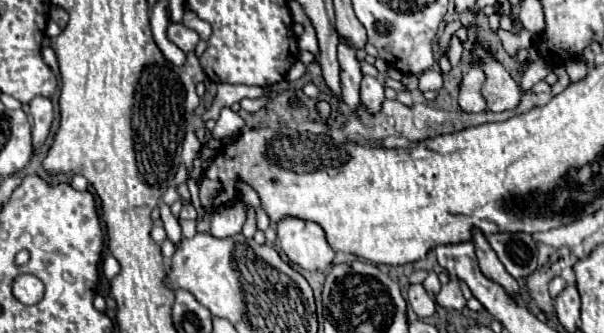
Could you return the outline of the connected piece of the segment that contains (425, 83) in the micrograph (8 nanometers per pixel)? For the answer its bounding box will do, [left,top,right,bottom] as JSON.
[419,70,443,90]

